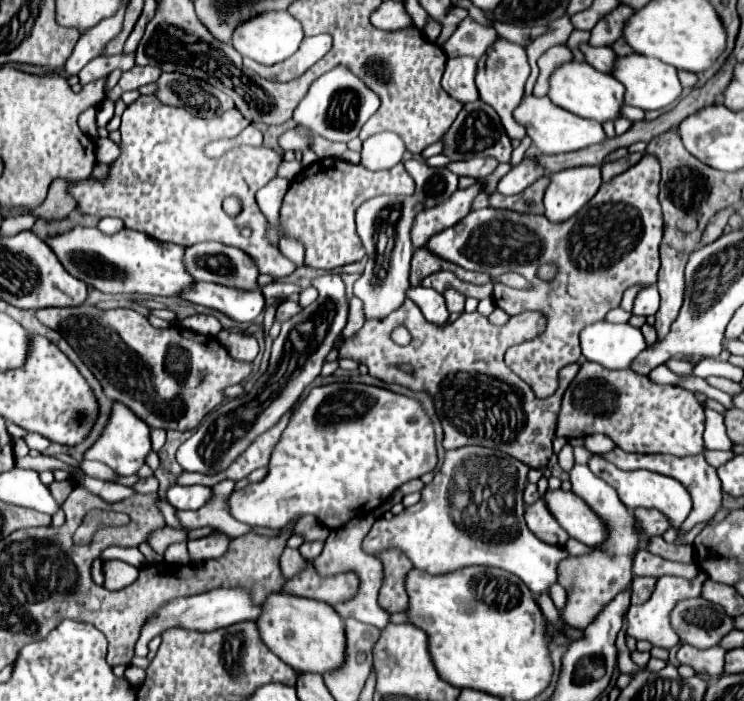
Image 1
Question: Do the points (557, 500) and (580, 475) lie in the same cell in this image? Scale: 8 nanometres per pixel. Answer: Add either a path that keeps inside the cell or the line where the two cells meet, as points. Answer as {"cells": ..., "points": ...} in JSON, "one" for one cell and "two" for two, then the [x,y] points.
{"cells":"two","points":[[571,492],[581,497],[606,521],[607,528],[609,529],[608,538],[602,543],[602,546],[592,549]]}

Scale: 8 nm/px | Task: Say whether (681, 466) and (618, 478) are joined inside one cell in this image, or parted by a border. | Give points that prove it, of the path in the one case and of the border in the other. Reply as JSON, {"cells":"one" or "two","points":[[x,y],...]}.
{"cells":"two","points":[[603,456],[616,465],[616,467],[626,471],[647,469],[648,471],[661,473],[676,479],[676,481],[680,481],[688,490],[693,504]]}

